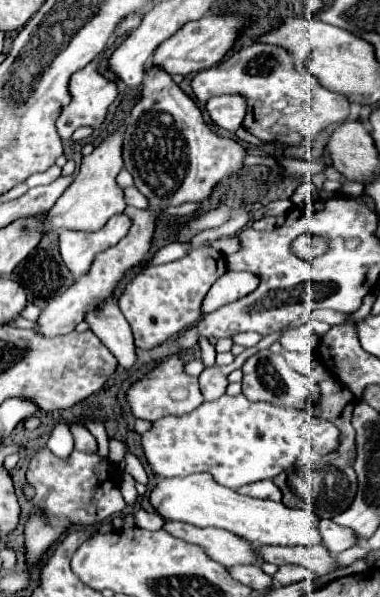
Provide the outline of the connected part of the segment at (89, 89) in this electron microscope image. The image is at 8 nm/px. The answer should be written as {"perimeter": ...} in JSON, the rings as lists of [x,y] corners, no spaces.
{"perimeter":[[[100,58],[92,60],[86,68],[78,70],[72,78],[70,78],[70,94],[72,94],[72,102],[62,110],[58,122],[56,122],[56,128],[58,128],[58,134],[62,140],[68,140],[72,136],[72,132],[80,126],[100,126],[106,118],[106,112],[108,112],[108,106],[116,100],[118,96],[118,86],[114,80],[102,76],[98,72],[98,62]]]}

